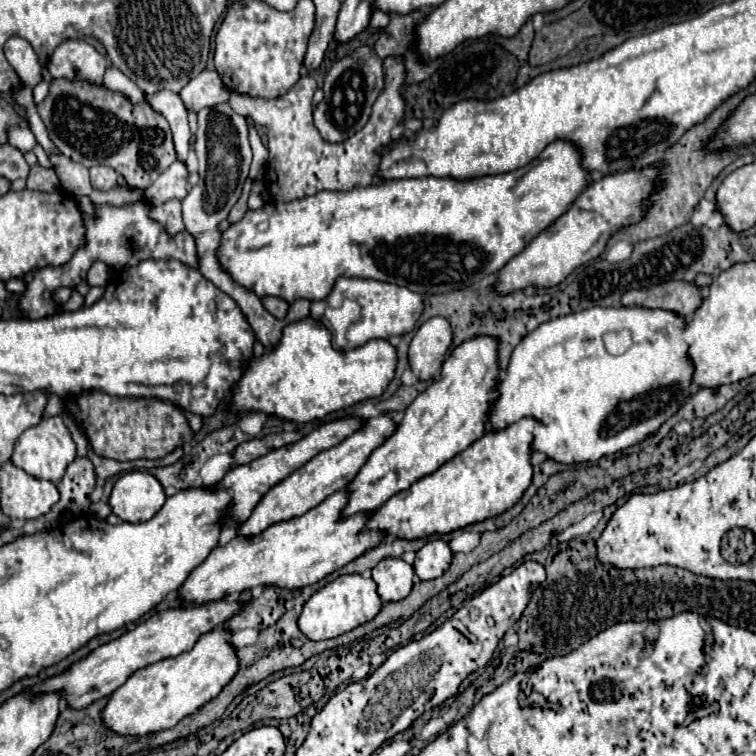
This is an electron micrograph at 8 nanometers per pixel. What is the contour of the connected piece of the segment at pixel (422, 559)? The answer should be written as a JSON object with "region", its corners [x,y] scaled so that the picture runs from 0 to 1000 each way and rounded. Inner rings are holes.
{"region":[[[571,713],[550,731],[548,755],[561,769],[577,766],[595,750],[595,739],[598,739],[598,729],[593,718],[585,713]]]}

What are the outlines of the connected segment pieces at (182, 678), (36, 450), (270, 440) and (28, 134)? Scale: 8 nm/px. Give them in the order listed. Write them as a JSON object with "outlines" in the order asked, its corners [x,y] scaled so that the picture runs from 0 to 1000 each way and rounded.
{"outlines":[[[[286,829],[283,835],[270,837],[251,861],[235,869],[212,872],[175,890],[143,925],[143,933],[138,935],[138,956],[143,956],[156,972],[196,972],[225,964],[246,946],[254,946],[259,938],[280,927],[315,888],[312,856],[302,845],[304,835]]],[[[66,552],[56,554],[48,565],[40,565],[24,578],[16,599],[16,612],[50,634],[63,634],[69,639],[77,639],[85,631],[87,618],[98,610],[98,604],[101,604],[101,586],[95,583],[95,575],[85,562],[82,552]]],[[[376,570],[376,573],[360,573],[360,575],[352,575],[347,581],[331,581],[331,583],[323,583],[317,586],[307,604],[310,604],[310,615],[323,615],[323,612],[331,612],[336,607],[341,607],[344,602],[352,602],[354,597],[365,594],[365,591],[373,591],[373,589],[381,589],[386,583],[394,583],[394,573],[389,570]]],[[[16,168],[11,173],[11,181],[13,181],[13,192],[26,197],[29,202],[42,200],[45,192],[48,192],[48,181],[37,168]]]]}

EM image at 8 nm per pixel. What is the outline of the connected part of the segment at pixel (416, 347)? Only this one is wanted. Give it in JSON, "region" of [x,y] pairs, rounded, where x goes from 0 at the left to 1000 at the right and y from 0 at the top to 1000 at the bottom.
{"region":[[[571,419],[556,430],[540,462],[540,476],[545,493],[569,504],[582,496],[582,485],[598,456],[598,435],[587,419]]]}

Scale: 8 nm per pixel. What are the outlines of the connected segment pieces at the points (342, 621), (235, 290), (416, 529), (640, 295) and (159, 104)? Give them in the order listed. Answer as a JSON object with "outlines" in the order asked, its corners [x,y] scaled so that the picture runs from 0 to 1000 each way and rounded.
{"outlines":[[[[450,761],[439,771],[429,774],[423,782],[418,782],[405,798],[394,819],[397,835],[413,845],[413,848],[429,848],[447,843],[458,835],[466,835],[468,829],[495,819],[505,803],[503,787],[497,784],[497,771],[492,766],[484,766],[479,761]]],[[[291,136],[291,139],[283,139],[283,142],[265,144],[262,147],[262,173],[259,173],[257,200],[259,200],[262,213],[265,213],[265,242],[259,247],[254,247],[249,253],[249,258],[241,263],[241,284],[243,284],[246,306],[257,311],[262,332],[265,332],[265,361],[272,369],[278,369],[280,374],[286,374],[286,380],[291,380],[296,388],[302,388],[315,401],[315,406],[325,417],[328,427],[333,430],[341,451],[347,456],[352,456],[352,462],[360,462],[370,451],[373,435],[381,427],[399,425],[410,417],[410,398],[407,396],[394,396],[392,401],[384,403],[384,411],[381,411],[378,422],[370,425],[349,409],[349,403],[344,401],[344,396],[339,390],[333,390],[333,385],[312,377],[307,372],[307,366],[291,353],[291,348],[286,348],[286,327],[291,324],[288,295],[302,287],[304,276],[315,266],[315,261],[320,255],[323,237],[328,234],[331,213],[333,213],[325,157],[312,152],[307,147],[307,142],[302,142],[302,136]]],[[[693,552],[667,567],[646,567],[616,597],[500,671],[489,681],[484,700],[500,700],[532,713],[556,713],[571,705],[598,705],[675,673],[704,639],[701,602],[706,565],[712,562],[709,554]]],[[[881,372],[865,380],[833,382],[825,388],[823,403],[852,403],[852,406],[873,406],[884,411],[894,411],[902,419],[918,417],[918,411],[929,401],[929,382],[921,374],[910,372]]],[[[209,120],[204,126],[196,126],[193,134],[201,139],[204,147],[214,149],[228,171],[230,179],[230,192],[238,213],[246,213],[246,205],[251,200],[249,184],[251,184],[251,171],[249,171],[249,149],[243,136],[238,136],[238,128],[228,120]]]]}

